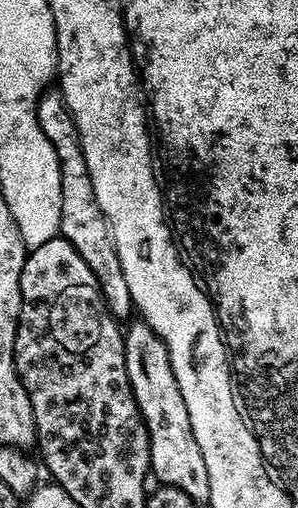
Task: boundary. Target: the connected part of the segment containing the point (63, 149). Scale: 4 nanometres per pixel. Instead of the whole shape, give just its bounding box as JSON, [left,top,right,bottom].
[36,91,135,321]

